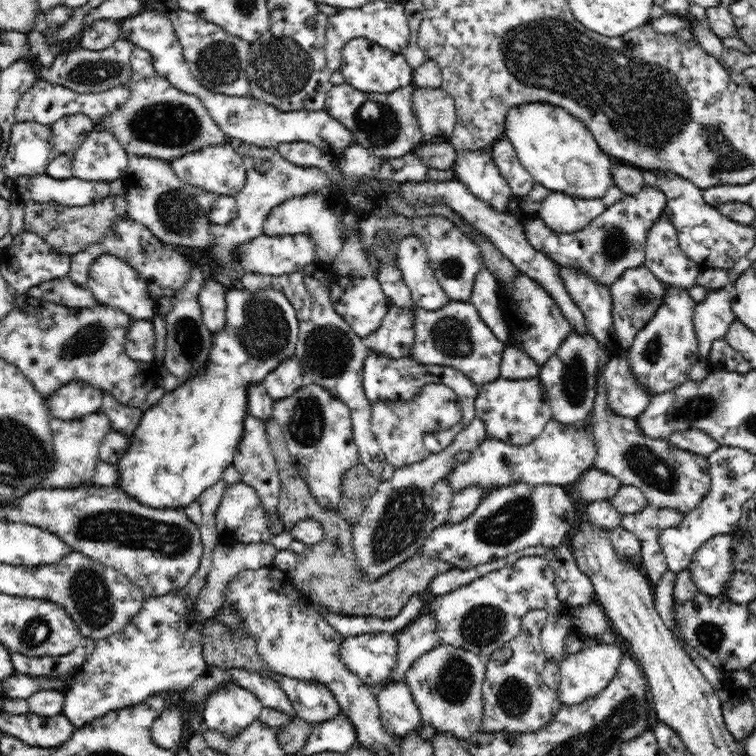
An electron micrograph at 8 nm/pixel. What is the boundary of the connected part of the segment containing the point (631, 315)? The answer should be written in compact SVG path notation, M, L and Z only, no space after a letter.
M646 265L624 271L611 285L609 291L613 303L613 325L617 342L628 350L636 333L654 318L658 306L664 302L666 285L654 276Z

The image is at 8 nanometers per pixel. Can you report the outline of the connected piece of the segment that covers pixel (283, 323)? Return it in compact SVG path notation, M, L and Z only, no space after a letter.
M228 288L226 324L220 332L212 333L212 348L206 366L200 374L183 381L149 409L145 409L134 432L129 435L130 446L116 462L119 470L117 487L140 504L150 508L182 508L196 502L199 496L214 483L222 486L222 472L233 464L240 444L243 420L247 412L247 388L252 383L262 383L288 357L295 356L299 322L296 311L283 292Z

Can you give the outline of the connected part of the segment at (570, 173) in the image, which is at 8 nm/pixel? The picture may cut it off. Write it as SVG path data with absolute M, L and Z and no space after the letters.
M528 103L510 108L504 138L513 144L522 167L550 192L593 200L603 198L615 184L610 155L600 148L590 130L562 107Z

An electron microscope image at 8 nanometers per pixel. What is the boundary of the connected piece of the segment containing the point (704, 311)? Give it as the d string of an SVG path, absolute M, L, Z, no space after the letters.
M709 290L706 299L694 308L692 322L698 339L698 356L707 358L719 338L725 338L736 316L731 308L729 291Z

